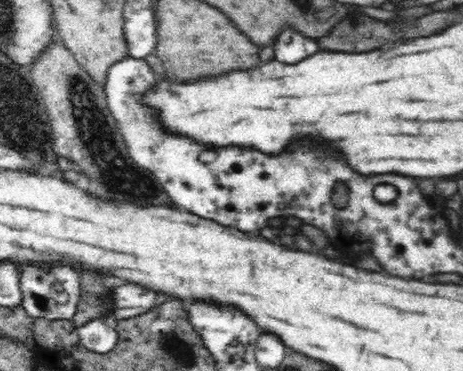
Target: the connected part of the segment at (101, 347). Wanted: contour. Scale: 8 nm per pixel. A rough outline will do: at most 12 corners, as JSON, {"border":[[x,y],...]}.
{"border":[[95,319],[78,328],[86,350],[105,354],[116,346],[114,324]]}

